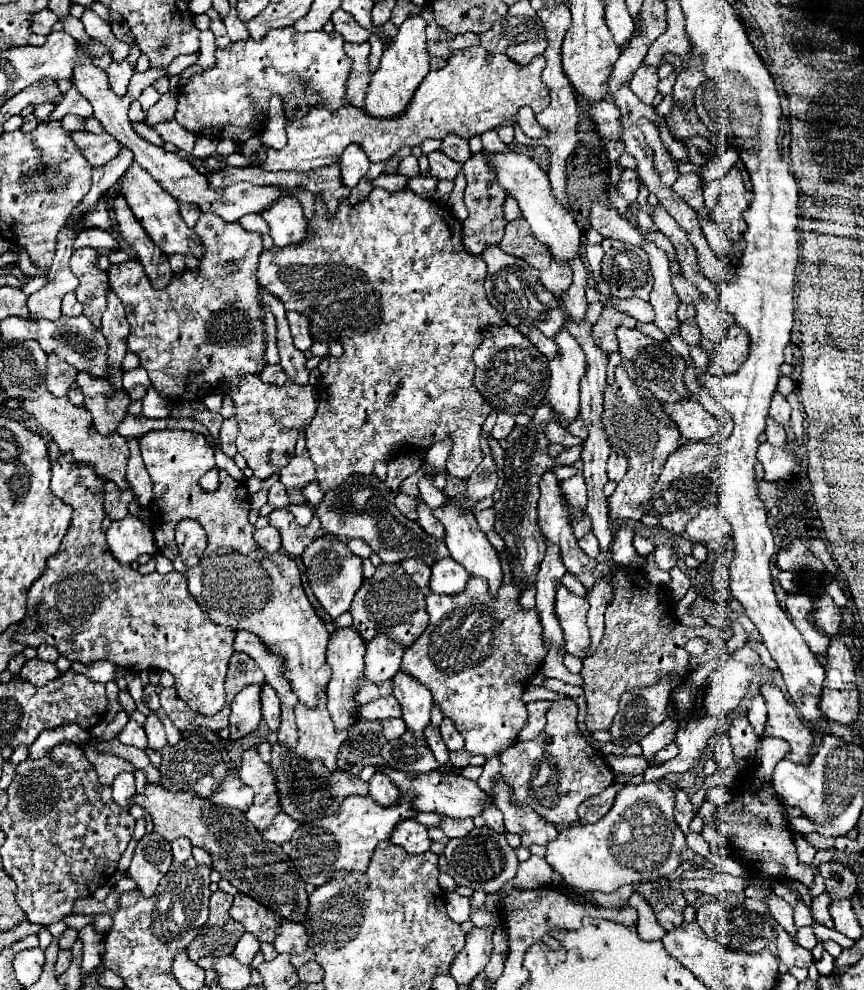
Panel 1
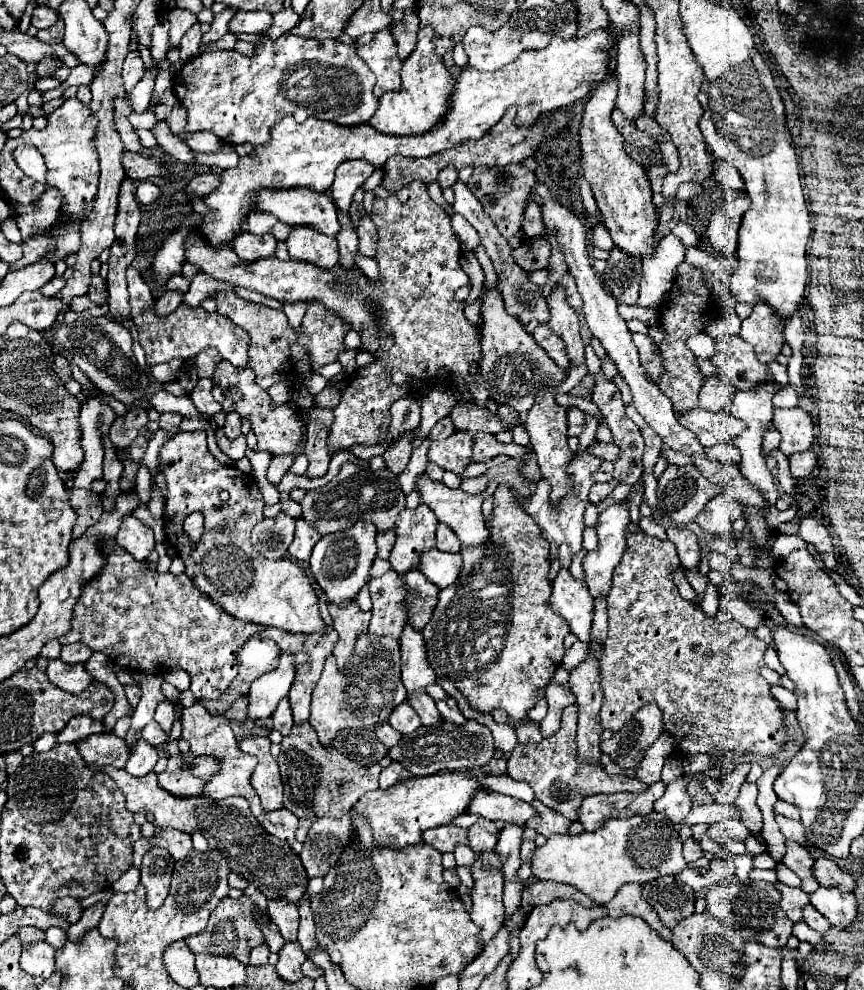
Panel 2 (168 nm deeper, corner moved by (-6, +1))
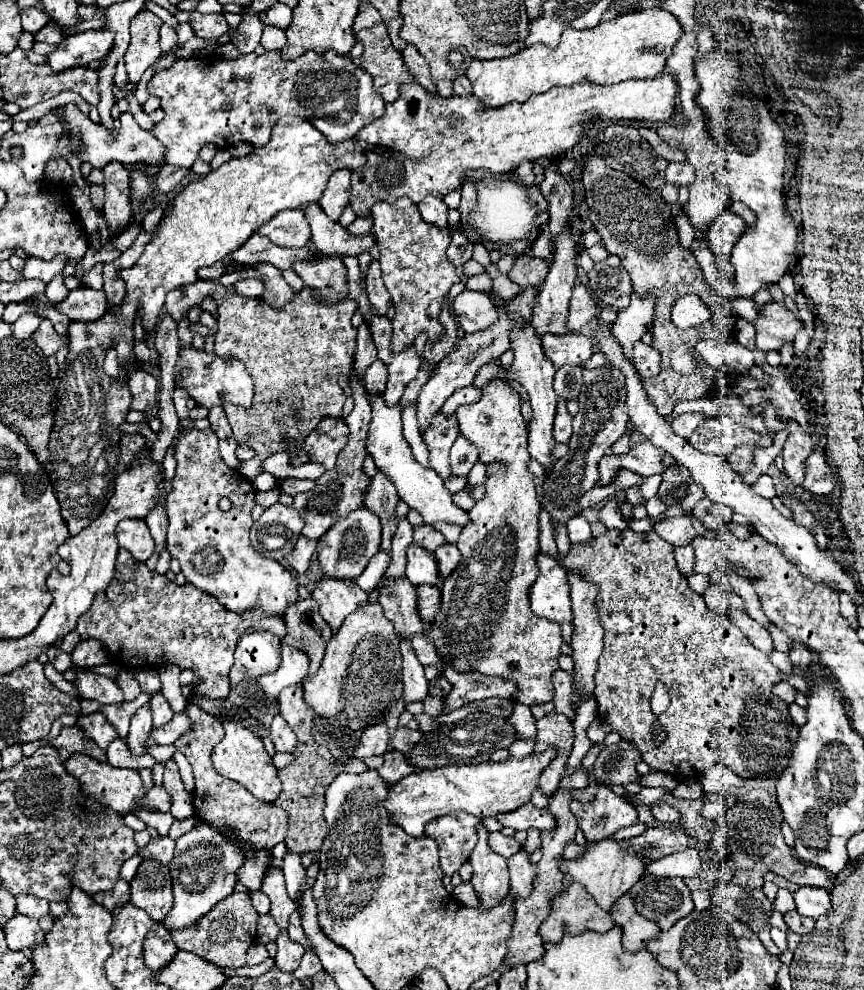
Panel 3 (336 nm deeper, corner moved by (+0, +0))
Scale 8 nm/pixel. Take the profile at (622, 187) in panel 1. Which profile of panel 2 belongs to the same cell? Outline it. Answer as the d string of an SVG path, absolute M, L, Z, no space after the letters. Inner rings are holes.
M661 164L647 168L647 178L649 178L649 184L651 184L653 194L659 194L661 192L661 182L663 182L665 176L667 176L667 170Z

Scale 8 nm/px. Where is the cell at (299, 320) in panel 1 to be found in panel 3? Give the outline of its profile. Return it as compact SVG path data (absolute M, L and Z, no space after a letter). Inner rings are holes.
M259 263L255 265L261 271L261 281L265 285L263 291L263 301L269 303L271 307L283 307L285 303L293 301L293 289L287 285L287 281L283 279L281 271L277 267L273 267L271 263Z

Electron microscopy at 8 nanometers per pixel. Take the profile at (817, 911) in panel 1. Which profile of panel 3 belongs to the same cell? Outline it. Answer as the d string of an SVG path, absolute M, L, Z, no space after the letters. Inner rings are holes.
M787 911L787 913L783 915L783 919L785 919L785 925L789 925L789 929L791 929L793 933L799 933L799 935L811 933L813 927L815 927L815 921L813 921L813 919L803 917L803 915L799 915L797 911Z

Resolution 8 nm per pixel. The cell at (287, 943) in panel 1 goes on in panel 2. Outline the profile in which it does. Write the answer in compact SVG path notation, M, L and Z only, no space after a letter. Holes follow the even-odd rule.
M269 900L267 914L273 924L277 924L281 936L287 942L297 942L297 930L299 930L299 914L297 906L285 900Z

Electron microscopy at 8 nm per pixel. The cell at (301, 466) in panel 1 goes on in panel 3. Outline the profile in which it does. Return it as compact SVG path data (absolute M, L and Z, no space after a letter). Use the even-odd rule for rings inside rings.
M325 417L317 425L317 429L309 433L303 447L309 453L313 463L321 463L327 469L333 469L339 451L347 445L347 435L349 435L349 429L345 427L343 419Z

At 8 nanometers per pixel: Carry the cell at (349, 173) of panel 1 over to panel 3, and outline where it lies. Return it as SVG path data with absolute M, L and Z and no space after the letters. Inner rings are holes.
M339 169L329 179L327 189L323 191L323 197L319 201L319 207L325 211L325 215L331 221L337 221L341 217L343 209L347 207L349 187L351 187L351 171L349 169Z

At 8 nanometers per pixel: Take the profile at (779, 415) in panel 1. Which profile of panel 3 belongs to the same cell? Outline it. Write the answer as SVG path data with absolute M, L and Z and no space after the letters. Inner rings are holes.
M789 423L787 429L789 429L789 437L783 445L785 473L797 487L803 487L805 459L813 453L813 443L811 443L811 437L803 431L799 423Z

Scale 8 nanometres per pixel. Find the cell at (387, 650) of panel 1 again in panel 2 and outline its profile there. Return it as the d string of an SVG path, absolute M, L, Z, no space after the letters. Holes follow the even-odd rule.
M395 570L385 572L383 576L369 580L371 590L371 622L369 634L373 636L391 636L395 640L401 638L401 630L407 624L407 614L403 608L403 582Z

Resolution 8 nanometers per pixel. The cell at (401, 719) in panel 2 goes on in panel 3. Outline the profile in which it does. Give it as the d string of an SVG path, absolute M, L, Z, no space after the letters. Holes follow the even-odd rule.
M397 727L395 737L393 737L393 749L409 755L409 751L419 743L421 737L423 737L421 731L411 731L407 727Z

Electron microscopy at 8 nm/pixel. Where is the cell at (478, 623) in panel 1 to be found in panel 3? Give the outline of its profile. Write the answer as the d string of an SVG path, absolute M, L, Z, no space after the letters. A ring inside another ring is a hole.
M489 379L481 387L481 399L471 405L457 409L459 429L465 439L477 447L479 461L487 467L495 461L503 463L503 469L487 475L485 497L473 505L469 511L469 525L463 527L459 537L461 561L451 577L443 583L441 611L431 623L433 629L429 639L435 643L439 657L451 655L451 665L457 671L479 671L483 675L499 675L519 685L517 703L537 705L547 701L545 695L553 699L551 675L559 667L557 657L561 653L561 627L547 619L537 617L529 607L529 587L539 575L535 555L539 551L539 509L533 473L529 471L529 451L527 451L527 427L521 415L521 395L509 387L503 379Z

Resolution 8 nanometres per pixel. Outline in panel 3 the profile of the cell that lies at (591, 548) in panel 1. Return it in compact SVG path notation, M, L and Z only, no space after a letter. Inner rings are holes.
M583 515L573 517L567 523L567 531L569 531L571 543L581 543L581 541L589 541L591 539L591 529L589 529L589 523L585 521Z

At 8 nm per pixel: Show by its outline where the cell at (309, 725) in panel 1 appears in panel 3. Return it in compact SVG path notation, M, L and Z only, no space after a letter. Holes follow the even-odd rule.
M367 601L343 621L327 643L319 671L305 679L303 687L305 701L317 715L337 715L347 725L361 725L361 729L383 721L387 709L401 697L403 683L399 639L379 603Z

